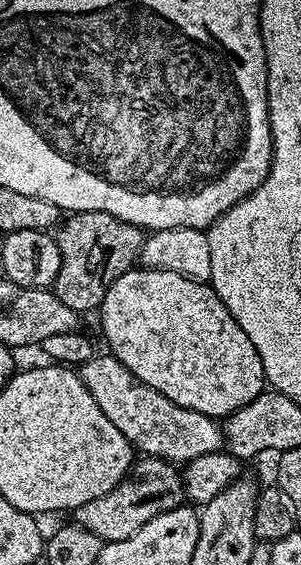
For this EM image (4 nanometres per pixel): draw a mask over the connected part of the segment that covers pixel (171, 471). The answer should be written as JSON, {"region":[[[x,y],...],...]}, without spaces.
{"region":[[[146,456],[137,463],[136,474],[137,470],[138,478],[128,476],[119,486],[112,488],[112,492],[96,500],[88,500],[88,504],[73,511],[73,521],[88,528],[88,532],[96,532],[96,536],[100,536],[103,543],[119,542],[128,540],[128,536],[144,528],[148,520],[183,505],[185,487],[182,485],[179,467],[175,463],[165,462],[163,458]]]}

